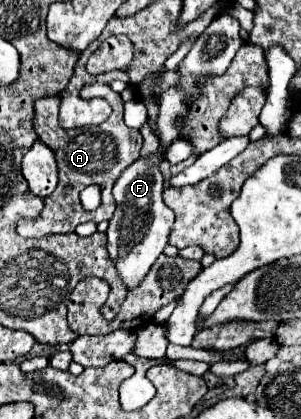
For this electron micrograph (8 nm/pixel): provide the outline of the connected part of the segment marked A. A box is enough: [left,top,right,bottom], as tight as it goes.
[17,83,143,237]

